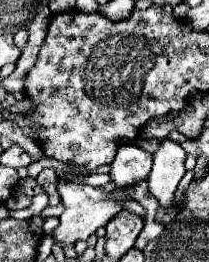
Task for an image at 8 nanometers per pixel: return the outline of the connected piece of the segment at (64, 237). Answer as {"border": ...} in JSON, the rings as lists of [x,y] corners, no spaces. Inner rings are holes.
{"border":[[[60,181],[58,183],[58,193],[64,203],[64,213],[60,215],[60,225],[52,231],[52,239],[60,245],[74,245],[76,241],[86,241],[96,229],[104,227],[108,223],[108,217],[114,217],[120,211],[120,203],[112,201],[106,193],[100,193],[96,187],[76,183],[76,181]]]}

